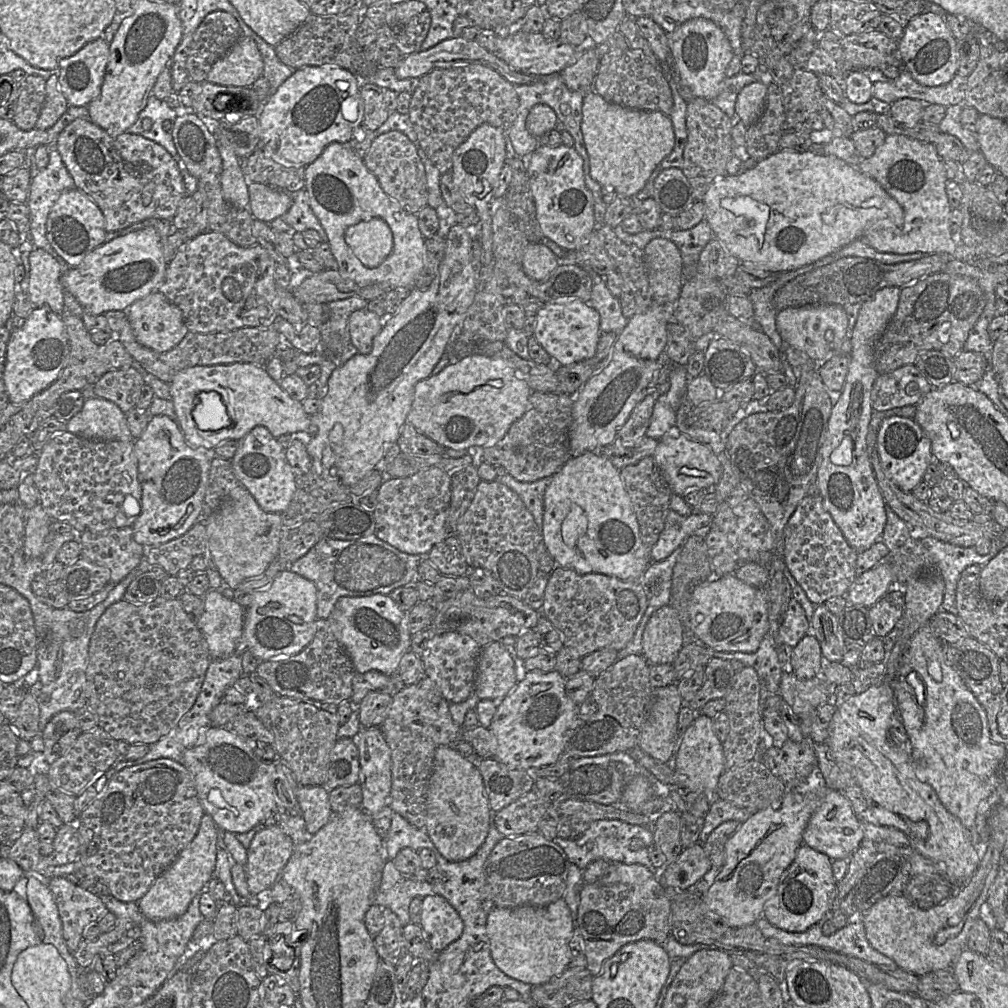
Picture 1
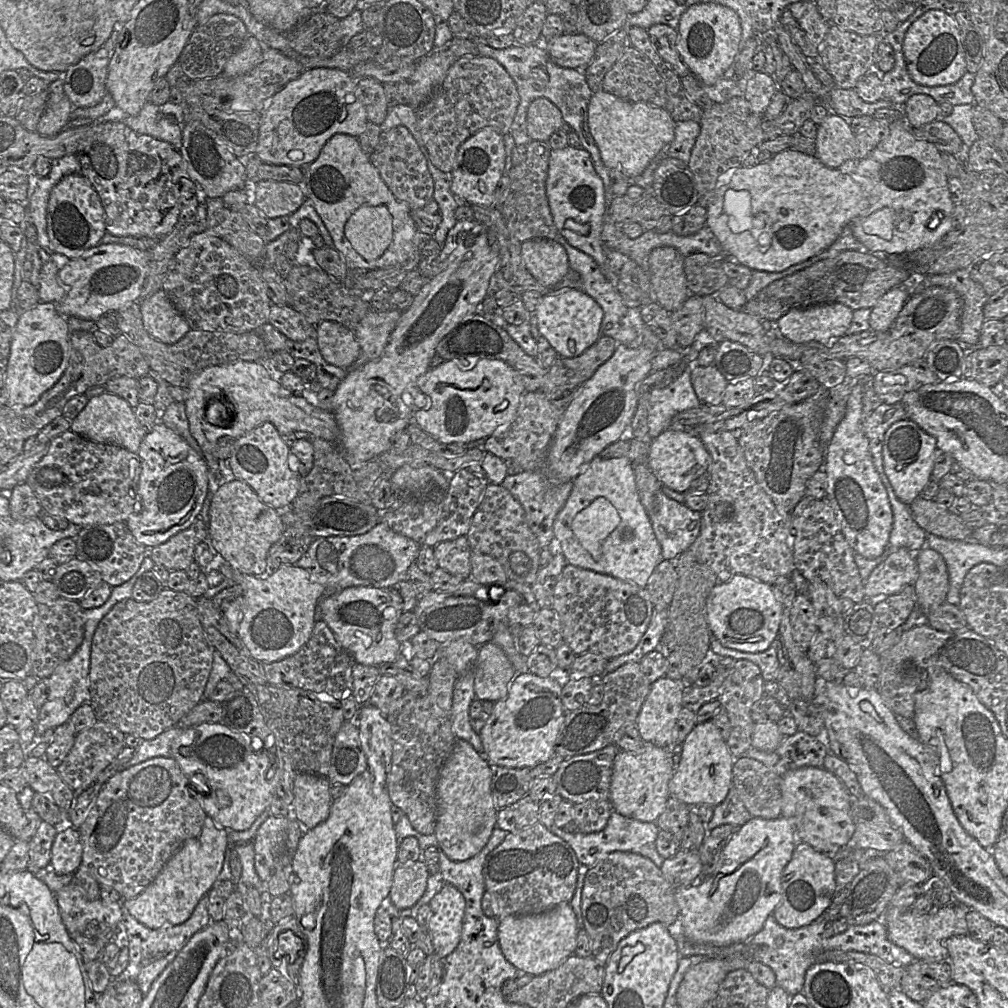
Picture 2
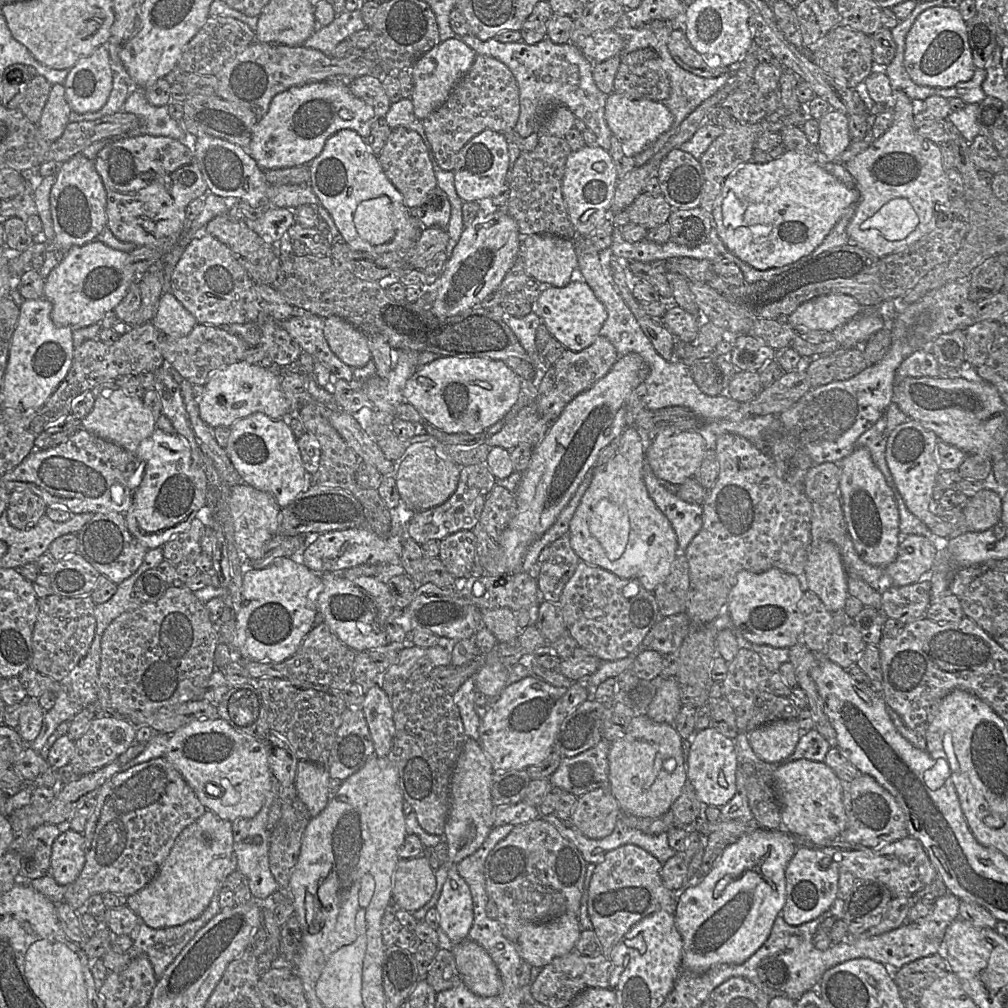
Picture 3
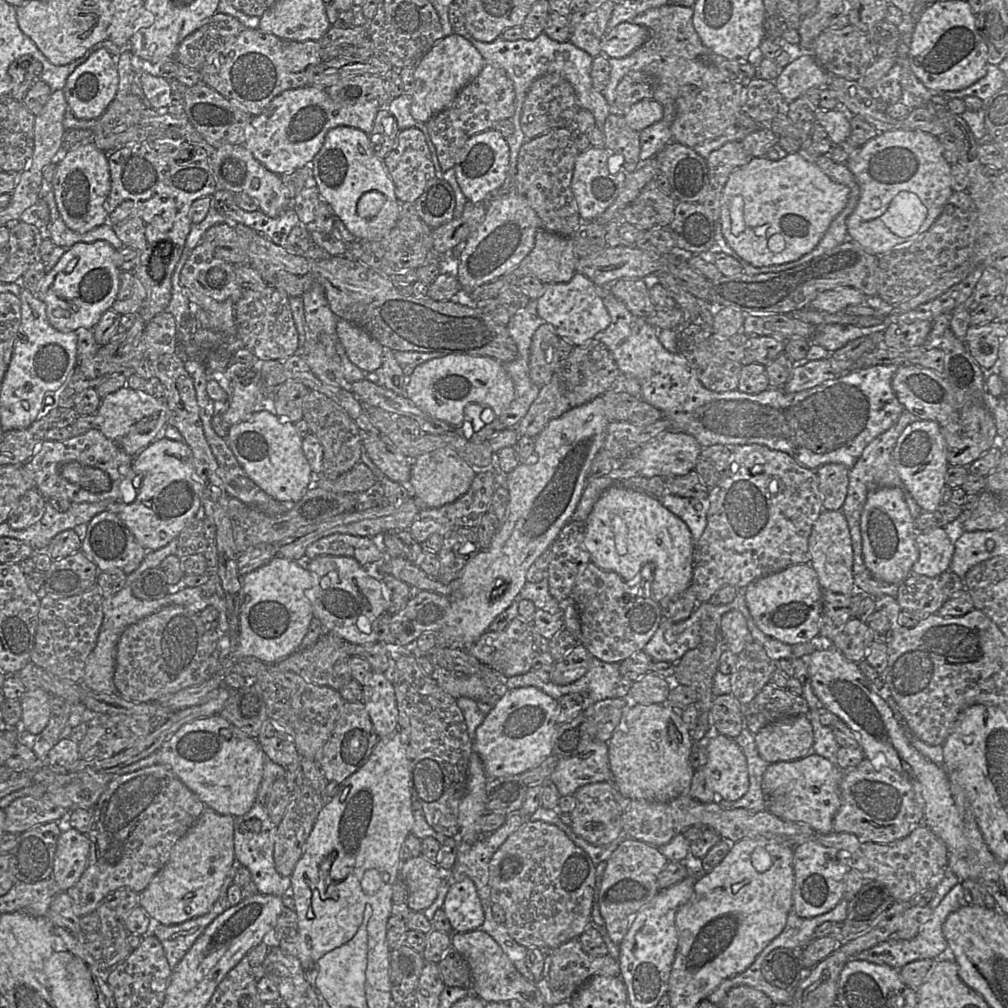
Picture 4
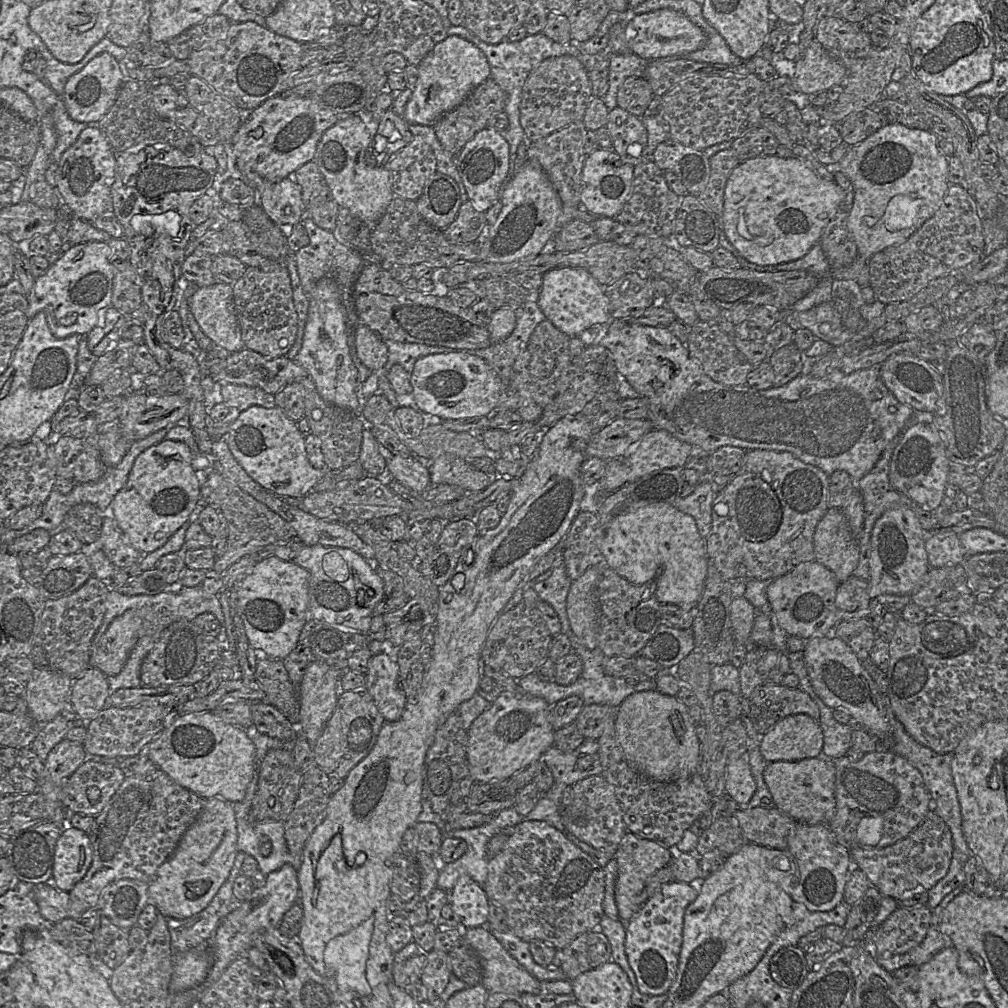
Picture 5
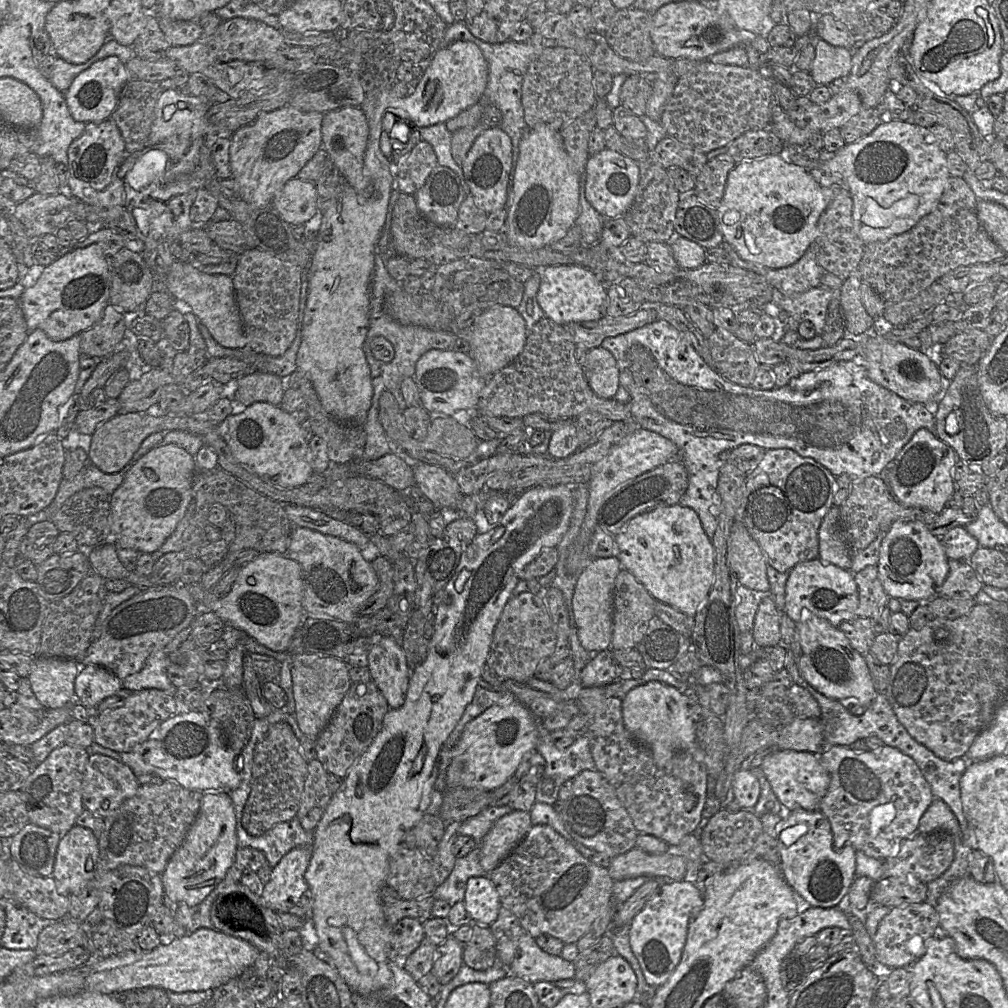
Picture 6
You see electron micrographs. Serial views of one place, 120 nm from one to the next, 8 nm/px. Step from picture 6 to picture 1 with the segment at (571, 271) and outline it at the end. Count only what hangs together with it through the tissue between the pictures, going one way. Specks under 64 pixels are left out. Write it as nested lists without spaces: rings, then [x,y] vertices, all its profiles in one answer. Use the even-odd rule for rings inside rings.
[[[579,299],[545,303],[536,313],[534,337],[560,366],[567,366],[595,355],[600,337],[599,313]]]

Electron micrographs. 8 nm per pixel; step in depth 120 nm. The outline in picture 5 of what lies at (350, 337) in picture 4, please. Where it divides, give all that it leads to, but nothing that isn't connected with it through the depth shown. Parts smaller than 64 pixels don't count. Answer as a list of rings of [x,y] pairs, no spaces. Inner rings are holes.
[[[357,322],[354,329],[356,354],[363,365],[371,371],[385,366],[388,349],[384,340],[366,325]]]

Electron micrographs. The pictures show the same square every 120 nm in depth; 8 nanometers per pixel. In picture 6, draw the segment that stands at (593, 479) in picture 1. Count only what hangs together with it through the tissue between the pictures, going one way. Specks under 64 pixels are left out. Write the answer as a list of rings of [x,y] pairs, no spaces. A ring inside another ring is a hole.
[[[679,503],[629,520],[614,537],[622,569],[631,572],[656,600],[694,617],[715,577],[715,550],[698,514]]]

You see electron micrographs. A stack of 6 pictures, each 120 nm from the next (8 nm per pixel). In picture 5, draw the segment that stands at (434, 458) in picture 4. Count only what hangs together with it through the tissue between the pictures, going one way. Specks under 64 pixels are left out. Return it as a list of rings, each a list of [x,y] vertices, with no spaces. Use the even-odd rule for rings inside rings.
[[[452,454],[439,455],[428,470],[432,484],[456,485],[463,488],[465,493],[484,490],[495,481],[466,460]]]

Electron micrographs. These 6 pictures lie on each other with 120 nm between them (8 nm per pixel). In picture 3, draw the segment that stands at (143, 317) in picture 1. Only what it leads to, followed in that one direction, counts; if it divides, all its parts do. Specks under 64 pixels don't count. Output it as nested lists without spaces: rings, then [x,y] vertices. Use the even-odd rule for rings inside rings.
[[[170,291],[161,295],[152,323],[164,337],[186,336],[198,324]]]

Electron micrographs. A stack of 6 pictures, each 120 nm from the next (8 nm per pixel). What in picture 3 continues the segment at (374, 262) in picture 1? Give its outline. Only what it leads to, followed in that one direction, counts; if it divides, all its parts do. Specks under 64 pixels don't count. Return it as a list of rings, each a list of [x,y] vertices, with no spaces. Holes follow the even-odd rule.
[[[387,196],[364,200],[357,206],[353,222],[359,236],[371,245],[381,245],[394,235],[393,212]]]

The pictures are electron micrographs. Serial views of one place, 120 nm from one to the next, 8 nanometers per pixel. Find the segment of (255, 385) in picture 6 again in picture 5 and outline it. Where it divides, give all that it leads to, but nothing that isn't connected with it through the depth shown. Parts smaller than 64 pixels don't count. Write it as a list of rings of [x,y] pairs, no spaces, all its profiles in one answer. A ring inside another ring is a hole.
[[[222,384],[220,389],[222,402],[229,408],[237,408],[240,412],[258,405],[264,408],[276,407],[274,395],[258,387],[237,384]]]

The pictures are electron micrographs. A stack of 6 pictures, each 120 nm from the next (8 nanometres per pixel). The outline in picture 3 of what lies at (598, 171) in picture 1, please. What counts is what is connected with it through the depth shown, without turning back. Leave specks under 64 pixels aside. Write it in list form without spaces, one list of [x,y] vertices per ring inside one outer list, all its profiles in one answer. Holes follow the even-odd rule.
[[[619,93],[607,96],[605,120],[613,136],[621,143],[623,153],[634,157],[651,145],[673,124],[673,115],[663,102],[649,99],[631,99]]]

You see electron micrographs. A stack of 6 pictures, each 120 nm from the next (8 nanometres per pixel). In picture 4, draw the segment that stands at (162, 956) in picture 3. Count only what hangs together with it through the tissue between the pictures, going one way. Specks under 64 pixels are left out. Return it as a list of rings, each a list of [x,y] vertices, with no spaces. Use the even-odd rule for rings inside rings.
[[[236,858],[225,877],[220,894],[211,909],[196,918],[180,924],[163,925],[150,917],[150,924],[146,934],[152,934],[161,942],[165,957],[173,969],[191,948],[196,939],[204,932],[206,927],[221,913],[230,907],[227,899],[227,890],[233,883],[234,876],[240,867]]]

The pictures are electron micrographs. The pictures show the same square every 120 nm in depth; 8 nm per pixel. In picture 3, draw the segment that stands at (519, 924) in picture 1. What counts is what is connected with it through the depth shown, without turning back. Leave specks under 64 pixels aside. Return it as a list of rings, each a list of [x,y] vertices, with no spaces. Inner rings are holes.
[[[574,914],[527,925],[516,941],[522,961],[543,968],[555,958],[573,951],[581,930],[578,916]]]

